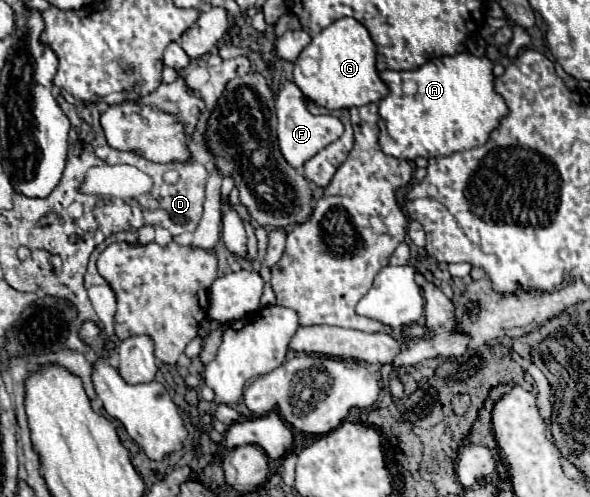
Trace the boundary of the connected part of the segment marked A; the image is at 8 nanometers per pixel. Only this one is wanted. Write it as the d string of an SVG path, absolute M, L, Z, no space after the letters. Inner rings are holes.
M464 52L434 58L418 70L380 72L380 78L390 90L378 104L378 144L382 152L402 160L416 160L418 156L450 156L454 152L482 146L510 114L504 98L494 88L492 68L494 64L486 56Z

